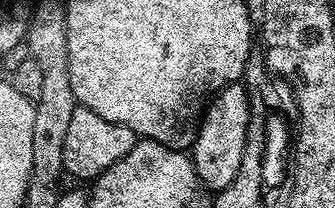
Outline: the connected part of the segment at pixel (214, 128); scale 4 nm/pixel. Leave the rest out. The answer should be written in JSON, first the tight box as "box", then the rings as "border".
{"box":[190,84,250,192],"border":[[[233,84],[217,90],[207,103],[198,122],[196,138],[190,147],[190,157],[198,172],[200,182],[212,192],[219,192],[238,176],[238,164],[242,164],[242,148],[246,148],[246,128],[250,120],[248,91],[243,85]]]}

